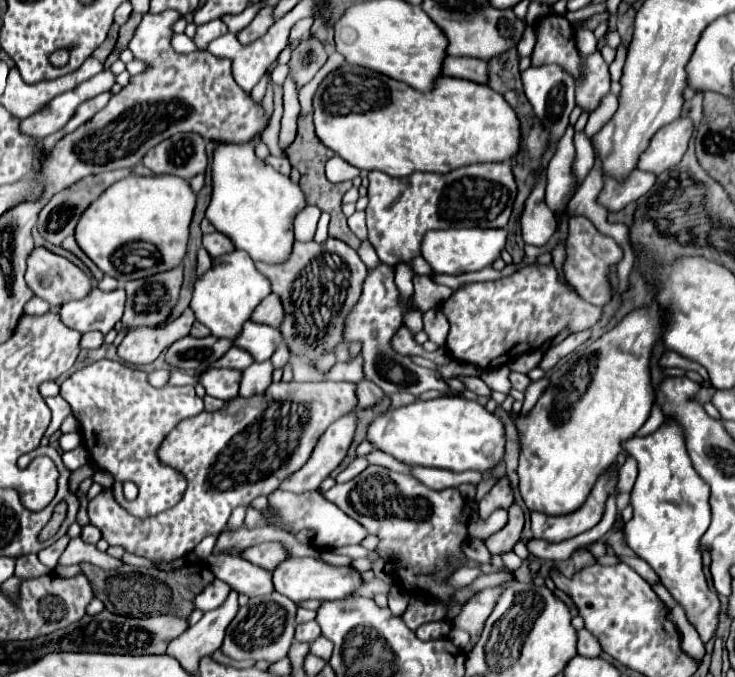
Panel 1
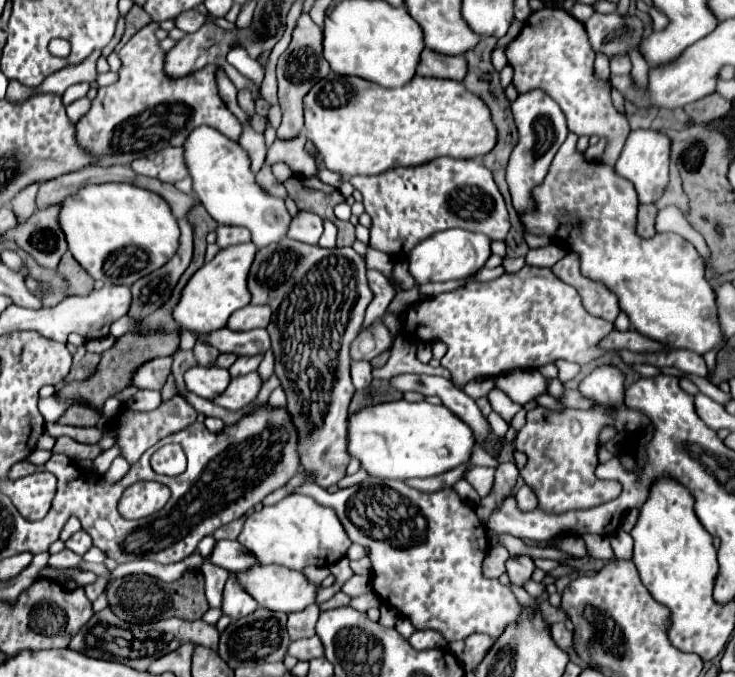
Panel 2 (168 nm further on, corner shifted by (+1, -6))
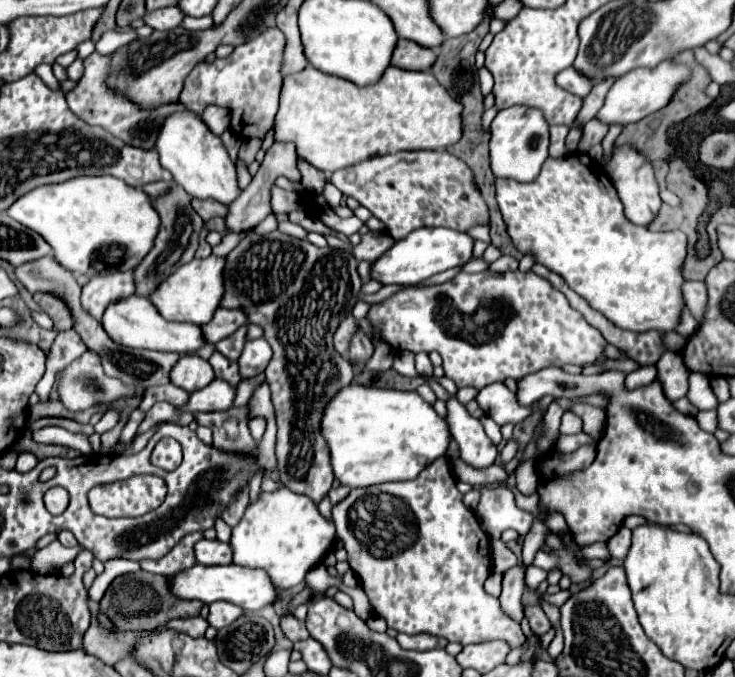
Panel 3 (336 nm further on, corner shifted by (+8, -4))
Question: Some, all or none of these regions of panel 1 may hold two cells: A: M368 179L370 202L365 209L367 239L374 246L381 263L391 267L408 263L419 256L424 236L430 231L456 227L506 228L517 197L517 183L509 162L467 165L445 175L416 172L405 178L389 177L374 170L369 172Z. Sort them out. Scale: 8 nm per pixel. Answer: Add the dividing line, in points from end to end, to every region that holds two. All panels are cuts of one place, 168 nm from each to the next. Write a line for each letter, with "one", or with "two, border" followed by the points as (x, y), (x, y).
A: one

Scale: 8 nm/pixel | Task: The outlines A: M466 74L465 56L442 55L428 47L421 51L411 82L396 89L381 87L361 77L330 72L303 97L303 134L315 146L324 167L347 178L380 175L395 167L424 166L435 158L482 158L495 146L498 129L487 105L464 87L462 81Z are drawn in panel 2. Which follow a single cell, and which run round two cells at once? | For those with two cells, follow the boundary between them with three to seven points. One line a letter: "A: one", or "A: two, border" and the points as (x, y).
A: two, border (415, 74), (428, 77), (450, 78), (461, 82)

